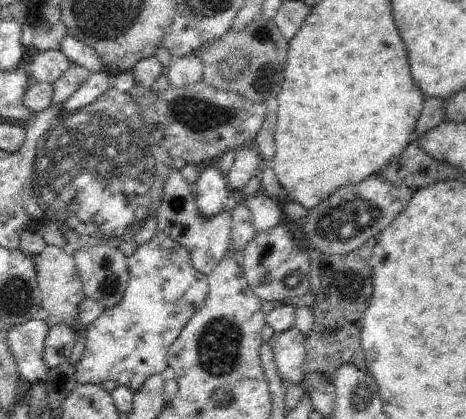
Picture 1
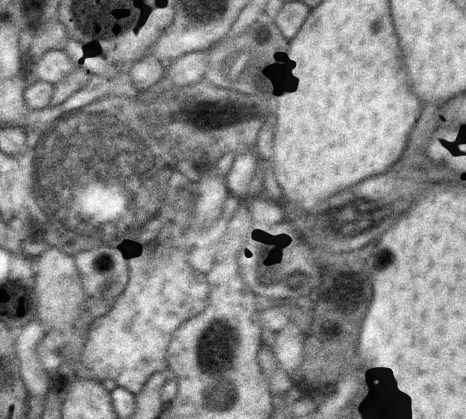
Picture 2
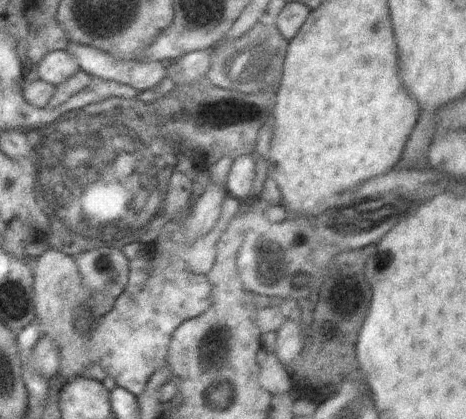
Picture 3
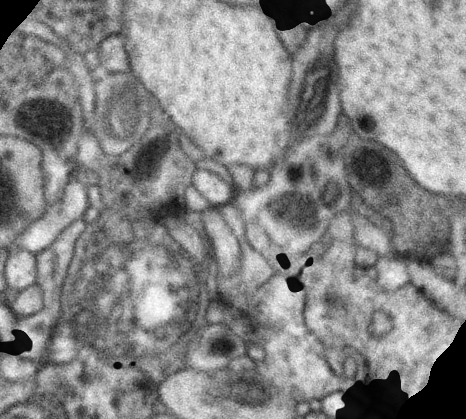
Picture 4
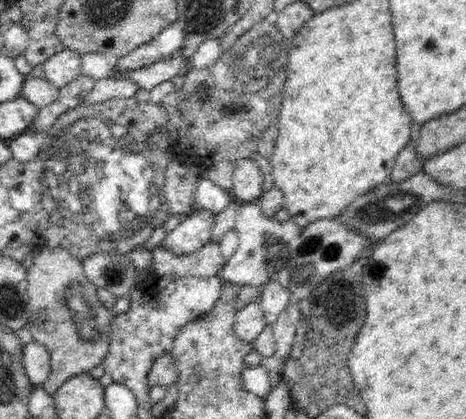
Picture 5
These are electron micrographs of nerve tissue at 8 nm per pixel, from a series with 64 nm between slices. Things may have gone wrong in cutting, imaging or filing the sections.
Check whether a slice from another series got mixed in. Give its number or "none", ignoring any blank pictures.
none

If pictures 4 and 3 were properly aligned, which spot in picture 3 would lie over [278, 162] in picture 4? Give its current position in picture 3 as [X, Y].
[299, 220]

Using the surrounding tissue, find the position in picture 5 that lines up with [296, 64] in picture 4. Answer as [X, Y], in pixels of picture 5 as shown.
[388, 180]

